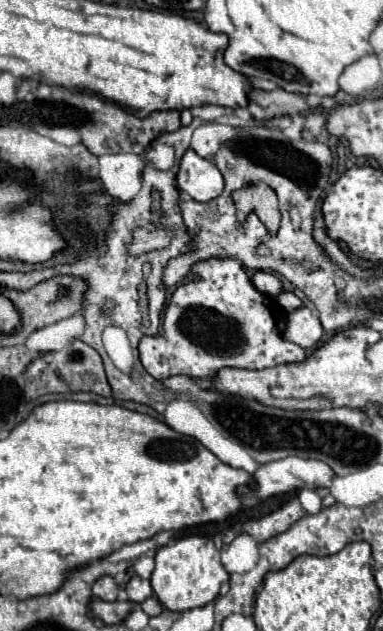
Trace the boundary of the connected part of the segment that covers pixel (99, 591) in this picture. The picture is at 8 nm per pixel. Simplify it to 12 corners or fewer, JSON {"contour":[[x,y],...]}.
{"contour":[[109,575],[97,579],[93,597],[115,601],[119,587]]}

